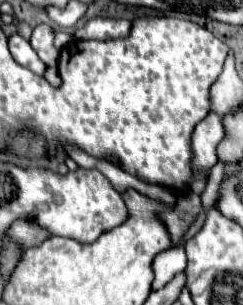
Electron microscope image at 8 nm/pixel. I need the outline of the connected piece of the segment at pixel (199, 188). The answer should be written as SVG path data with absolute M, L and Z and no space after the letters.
M211 112L201 124L197 124L193 132L193 154L197 156L193 164L193 172L197 174L197 182L191 186L191 192L201 194L205 190L203 172L207 172L217 162L217 146L225 136L225 128L221 118Z

